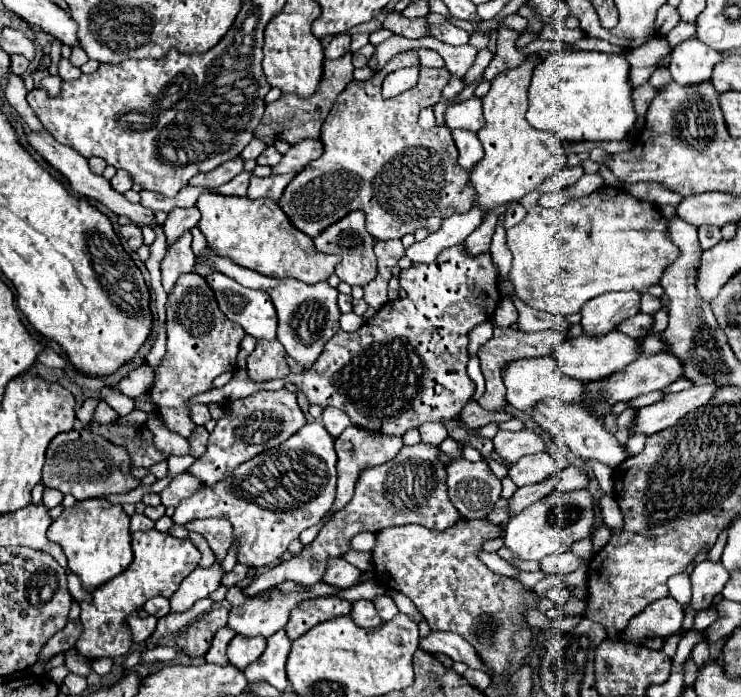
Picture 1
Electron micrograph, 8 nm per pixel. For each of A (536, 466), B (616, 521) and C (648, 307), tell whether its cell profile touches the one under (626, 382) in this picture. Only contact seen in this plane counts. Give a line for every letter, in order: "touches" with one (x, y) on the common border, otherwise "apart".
A: apart
B: apart
C: apart

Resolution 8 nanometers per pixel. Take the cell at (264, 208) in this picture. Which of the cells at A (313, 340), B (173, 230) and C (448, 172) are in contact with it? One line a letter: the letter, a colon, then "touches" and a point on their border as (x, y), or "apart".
A: touches (262, 272)
B: touches (199, 214)
C: touches (291, 223)

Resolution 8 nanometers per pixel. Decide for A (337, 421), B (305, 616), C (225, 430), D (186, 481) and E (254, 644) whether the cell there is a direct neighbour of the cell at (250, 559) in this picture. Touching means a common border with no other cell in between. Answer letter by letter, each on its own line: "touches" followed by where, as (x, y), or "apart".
A: touches (325, 429)
B: apart
C: touches (255, 455)
D: touches (190, 496)
E: apart

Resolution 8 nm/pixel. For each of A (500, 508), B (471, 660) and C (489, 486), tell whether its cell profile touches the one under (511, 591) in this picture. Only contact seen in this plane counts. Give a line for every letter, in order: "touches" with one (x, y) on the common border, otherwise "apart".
A: touches (490, 522)
B: touches (468, 643)
C: touches (472, 518)

